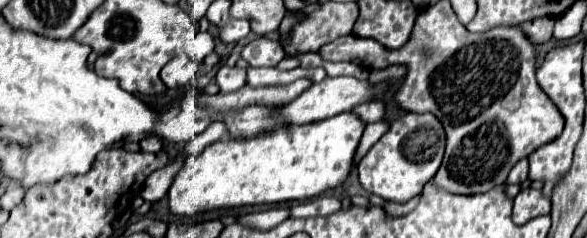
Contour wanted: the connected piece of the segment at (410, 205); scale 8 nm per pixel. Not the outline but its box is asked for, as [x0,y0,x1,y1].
[384,193,421,216]

